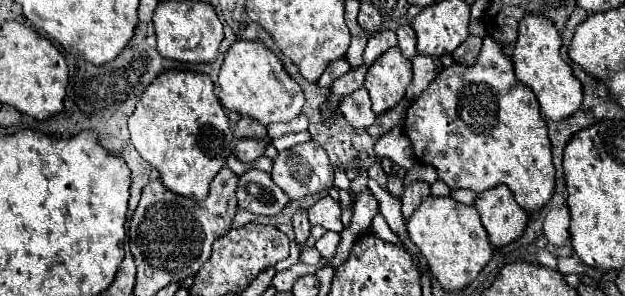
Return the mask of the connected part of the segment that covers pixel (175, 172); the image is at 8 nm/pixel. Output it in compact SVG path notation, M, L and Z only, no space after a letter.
M170 69L162 73L152 85L146 87L146 91L136 103L132 117L128 119L128 129L132 145L152 167L160 171L162 183L170 191L190 199L204 199L208 195L208 187L216 177L216 173L226 165L226 159L232 153L232 143L234 143L230 121L222 109L222 103L214 95L212 79L206 73L180 71L180 69Z

